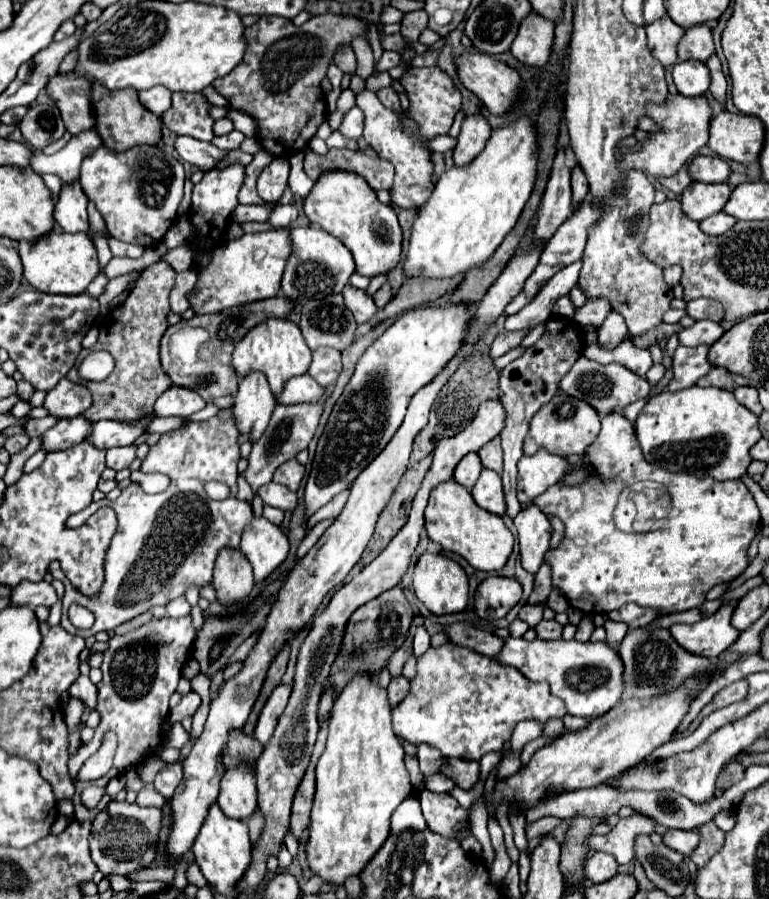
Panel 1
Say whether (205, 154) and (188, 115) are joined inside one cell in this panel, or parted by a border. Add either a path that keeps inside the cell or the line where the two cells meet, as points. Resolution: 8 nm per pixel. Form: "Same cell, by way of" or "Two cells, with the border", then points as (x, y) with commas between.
Two cells, with the border (178, 136), (184, 135), (193, 139), (198, 139), (199, 141), (212, 142)

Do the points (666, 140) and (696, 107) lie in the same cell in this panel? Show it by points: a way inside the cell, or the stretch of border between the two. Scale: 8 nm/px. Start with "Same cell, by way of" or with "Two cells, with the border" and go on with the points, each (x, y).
Same cell, by way of (692, 131)

